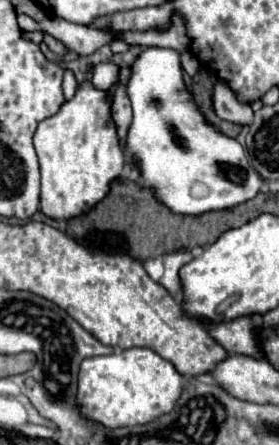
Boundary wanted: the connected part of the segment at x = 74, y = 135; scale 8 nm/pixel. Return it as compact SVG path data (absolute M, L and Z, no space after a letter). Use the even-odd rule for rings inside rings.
M91 79L79 83L73 99L39 123L33 147L41 165L41 211L57 221L87 213L107 195L107 183L125 167L125 153L111 117L111 91L97 89Z

